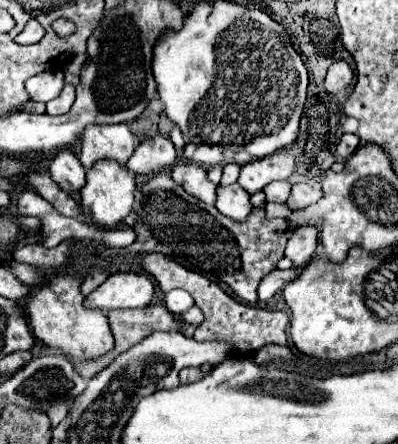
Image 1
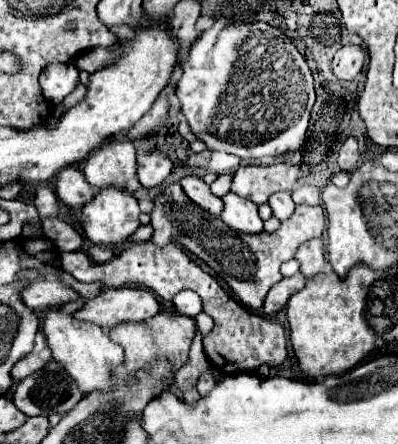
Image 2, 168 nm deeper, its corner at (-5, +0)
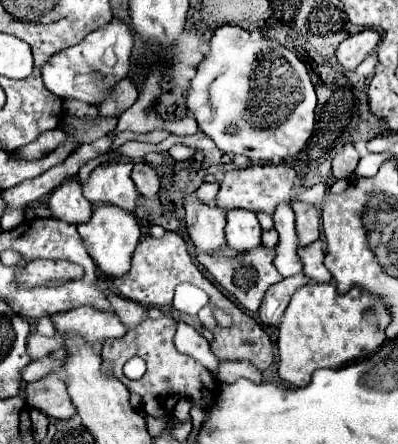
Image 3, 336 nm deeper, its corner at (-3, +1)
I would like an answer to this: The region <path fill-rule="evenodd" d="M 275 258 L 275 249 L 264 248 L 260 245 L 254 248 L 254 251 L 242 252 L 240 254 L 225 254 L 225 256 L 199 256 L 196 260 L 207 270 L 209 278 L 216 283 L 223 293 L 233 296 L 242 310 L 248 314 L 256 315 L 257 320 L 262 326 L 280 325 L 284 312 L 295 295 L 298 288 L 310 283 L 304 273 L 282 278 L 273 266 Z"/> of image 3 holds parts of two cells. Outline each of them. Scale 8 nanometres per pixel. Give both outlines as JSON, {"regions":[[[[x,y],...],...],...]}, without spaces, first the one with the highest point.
{"regions":[[[[260,245],[254,251],[242,252],[240,254],[225,254],[225,256],[199,256],[196,260],[207,270],[209,278],[216,283],[223,293],[233,296],[242,310],[248,314],[256,315],[260,311],[262,300],[267,290],[284,280],[273,266],[275,249],[264,248]]],[[[299,273],[281,280],[278,284],[273,284],[265,293],[260,311],[256,314],[259,323],[262,326],[271,325],[278,327],[291,301],[291,297],[295,295],[298,288],[308,283],[310,283],[310,278],[307,278],[304,273]]]]}

